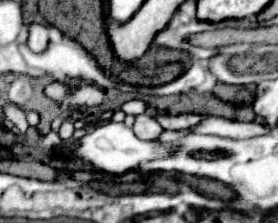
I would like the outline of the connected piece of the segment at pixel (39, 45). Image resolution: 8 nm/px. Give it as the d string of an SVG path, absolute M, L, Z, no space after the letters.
M32 23L28 27L28 47L36 53L44 51L48 45L48 29L46 25L40 25L40 23Z

